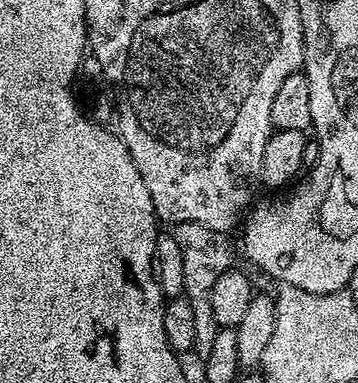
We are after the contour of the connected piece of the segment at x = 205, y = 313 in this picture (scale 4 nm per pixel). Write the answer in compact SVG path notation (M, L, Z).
M193 222L175 223L171 236L174 240L178 240L178 248L182 248L184 275L186 275L183 297L188 299L194 310L195 337L191 353L197 354L197 359L203 360L206 356L210 356L210 348L214 345L214 336L218 329L214 320L214 308L210 308L210 292L214 292L218 276L222 276L222 272L233 269L234 266L232 242L228 239L231 237L223 230L206 228L206 224Z

